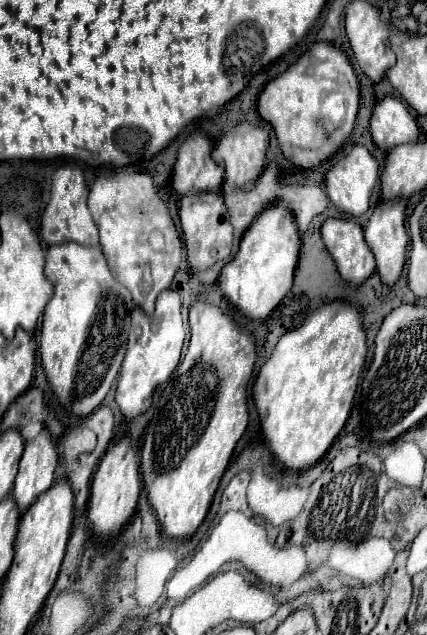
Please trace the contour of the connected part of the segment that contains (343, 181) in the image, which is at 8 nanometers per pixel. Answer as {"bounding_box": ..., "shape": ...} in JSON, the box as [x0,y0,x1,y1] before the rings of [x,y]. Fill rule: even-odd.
{"bounding_box":[324,143,380,217],"shape":[[[362,143],[346,145],[340,151],[340,159],[326,173],[326,179],[324,179],[326,195],[340,211],[344,211],[346,215],[358,217],[368,209],[370,195],[372,195],[372,189],[374,189],[378,177],[380,177],[380,165],[374,159],[374,155]]]}

